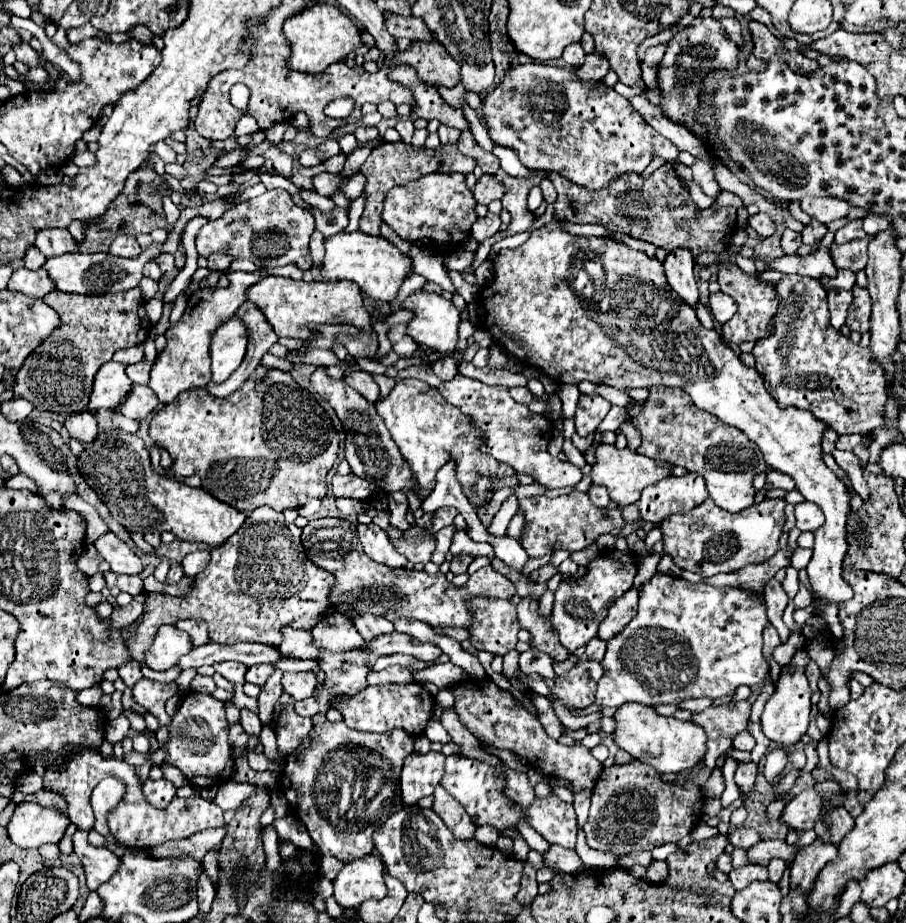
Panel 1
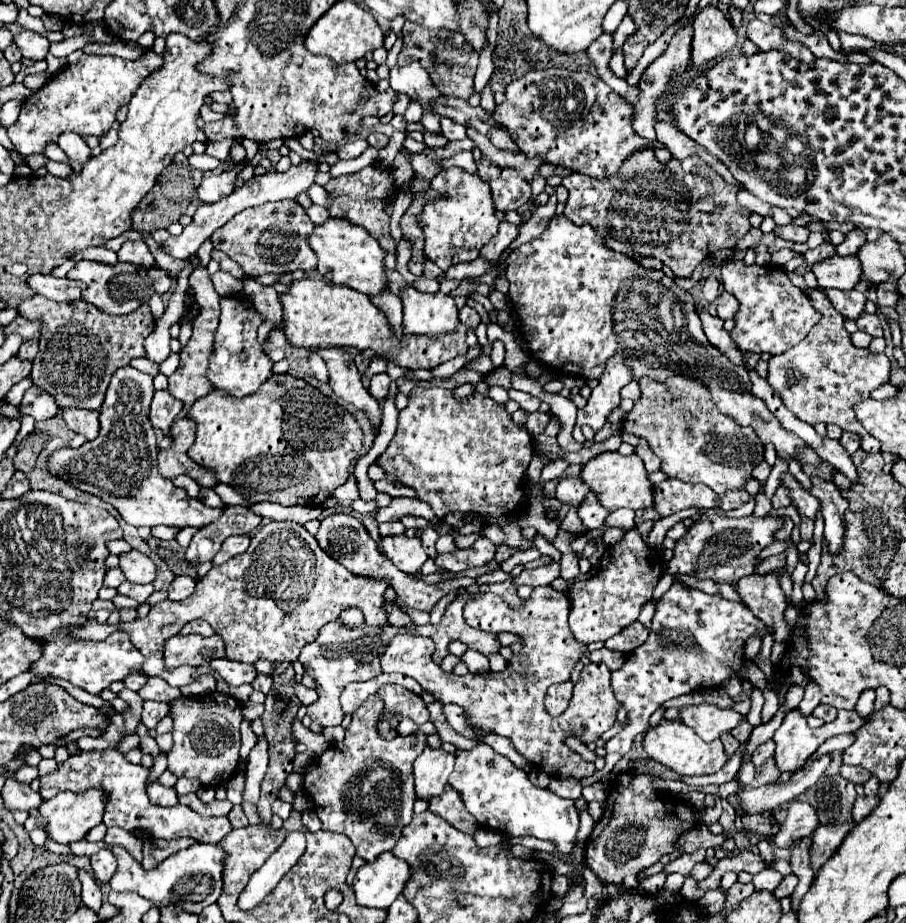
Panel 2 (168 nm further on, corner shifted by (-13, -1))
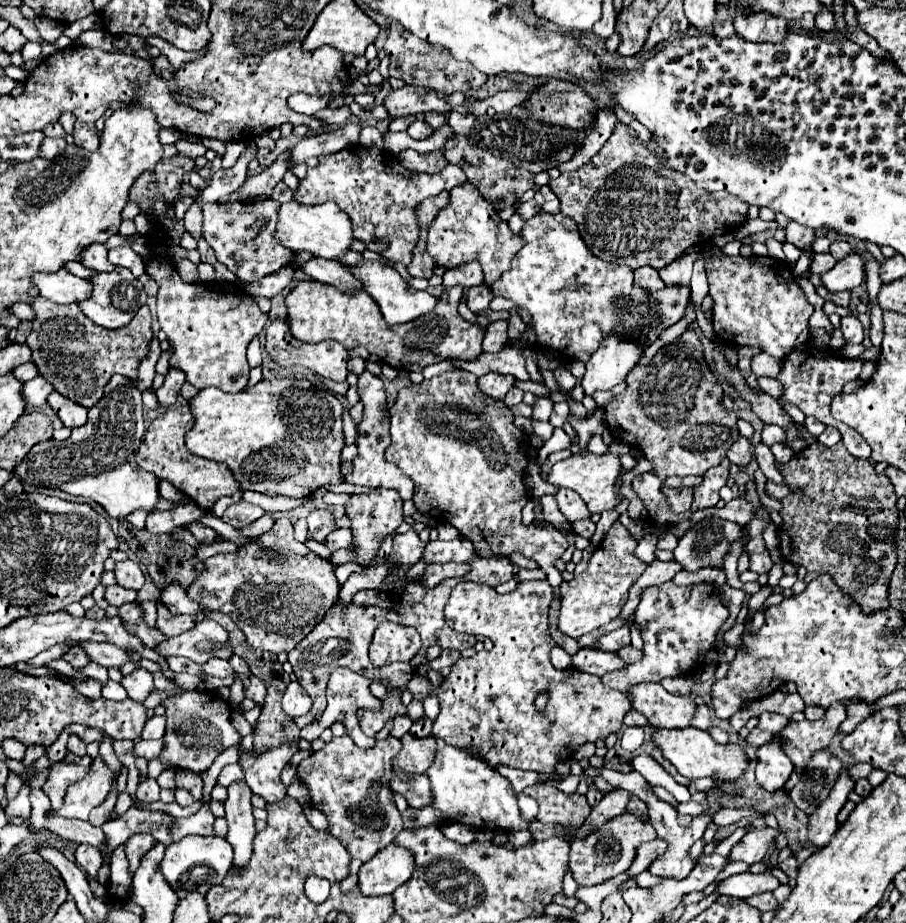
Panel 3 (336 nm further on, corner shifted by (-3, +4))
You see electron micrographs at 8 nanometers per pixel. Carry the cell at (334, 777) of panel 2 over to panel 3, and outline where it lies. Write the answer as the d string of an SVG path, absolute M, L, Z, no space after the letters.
M342 735L298 765L298 777L310 789L314 807L330 821L330 833L346 847L350 857L362 863L388 847L396 833L402 831L400 811L394 805L394 793L390 789L392 761L398 751L400 739L392 735L378 741L372 749L360 749L348 735Z

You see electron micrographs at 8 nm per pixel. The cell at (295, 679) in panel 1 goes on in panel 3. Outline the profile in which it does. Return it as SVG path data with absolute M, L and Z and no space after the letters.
M292 681L282 697L282 709L290 717L300 717L300 715L306 715L310 707L312 707L312 699L304 691L304 687L298 681Z

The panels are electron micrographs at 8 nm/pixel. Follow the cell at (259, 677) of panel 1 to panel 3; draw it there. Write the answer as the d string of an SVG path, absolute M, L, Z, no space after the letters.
M250 677L250 687L248 687L248 691L246 691L246 697L248 699L252 699L258 707L262 707L264 705L264 697L266 697L266 687L264 687L264 683L258 679L258 677Z

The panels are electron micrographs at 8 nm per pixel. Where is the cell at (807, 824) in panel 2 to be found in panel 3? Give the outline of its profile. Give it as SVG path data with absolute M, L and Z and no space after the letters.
M764 827L764 829L752 829L750 833L746 833L742 837L742 841L732 849L732 853L728 855L728 861L744 861L746 865L754 865L760 863L762 857L766 855L770 843L776 837L776 829L772 827Z

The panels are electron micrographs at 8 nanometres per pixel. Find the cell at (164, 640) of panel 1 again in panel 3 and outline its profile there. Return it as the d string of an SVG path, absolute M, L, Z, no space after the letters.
M204 619L200 623L196 621L196 625L190 631L166 639L156 647L156 651L162 657L180 655L196 663L206 663L212 657L230 659L234 653L232 647L228 647L228 631L212 619Z

